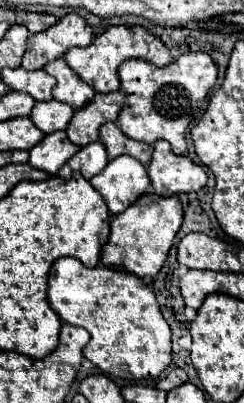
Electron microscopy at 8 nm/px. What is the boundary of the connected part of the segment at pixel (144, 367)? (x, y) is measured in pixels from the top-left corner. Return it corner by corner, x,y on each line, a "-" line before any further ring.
60,257
48,275
48,303
62,321
80,325
92,335
84,357
108,375
156,379
172,361
170,327
160,313
156,295
132,273
104,265
88,269
74,257

